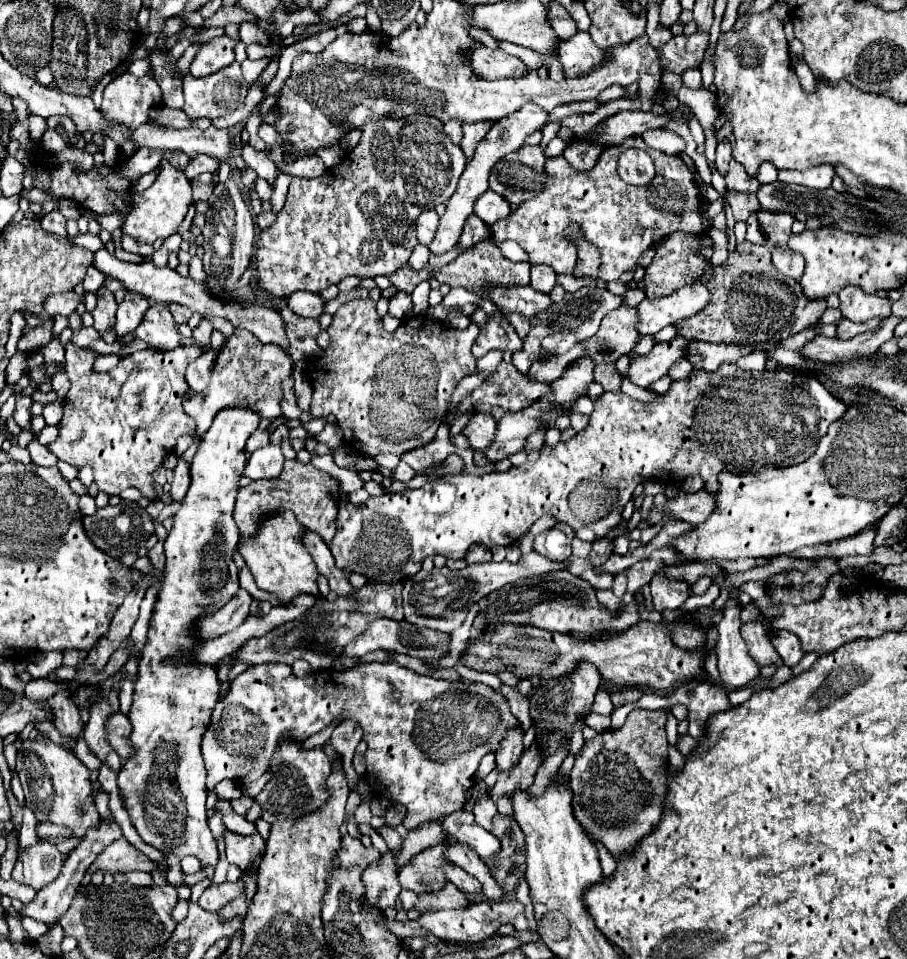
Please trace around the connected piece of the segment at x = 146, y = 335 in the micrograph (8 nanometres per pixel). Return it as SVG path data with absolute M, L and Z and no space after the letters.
M154 303L140 327L134 333L138 339L146 341L156 351L172 351L182 345L182 335L178 331L178 323L174 321L168 305Z

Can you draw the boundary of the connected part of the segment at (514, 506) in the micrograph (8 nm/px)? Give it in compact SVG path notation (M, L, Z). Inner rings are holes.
M722 363L716 373L696 369L692 377L674 381L670 391L654 403L642 403L624 393L604 393L598 401L594 401L588 425L570 441L560 441L554 449L542 449L540 459L534 465L512 467L506 473L492 471L480 477L462 473L446 475L416 491L370 497L362 505L342 505L330 551L336 559L336 567L368 575L368 581L402 581L416 575L428 555L462 559L472 543L508 547L518 541L542 515L568 523L572 529L592 527L596 537L604 537L608 529L620 523L622 509L632 499L638 483L648 479L682 483L692 475L700 475L704 489L708 493L716 493L720 487L720 471L740 467L740 443L748 443L748 465L752 467L786 467L802 463L816 451L816 445L826 435L830 423L840 419L848 407L848 403L836 399L816 377L808 377L802 371L776 369L748 373L732 363ZM726 415L736 415L734 421L748 421L748 439L726 439L726 435L720 433L716 419L726 419Z

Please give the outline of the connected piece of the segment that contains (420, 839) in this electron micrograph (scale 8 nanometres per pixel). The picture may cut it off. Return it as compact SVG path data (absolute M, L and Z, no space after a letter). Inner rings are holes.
M440 821L434 823L422 823L420 827L416 827L414 831L410 831L410 835L404 839L402 845L402 853L398 857L398 865L404 867L404 863L408 863L408 859L416 853L420 853L426 847L432 847L434 843L440 843L446 837L446 833L440 827Z

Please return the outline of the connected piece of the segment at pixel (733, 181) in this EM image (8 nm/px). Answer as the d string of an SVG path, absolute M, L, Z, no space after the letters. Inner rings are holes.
M734 157L730 161L730 169L724 175L724 179L726 179L726 189L728 191L742 191L744 193L744 191L756 190L759 186L758 179L752 177L752 175L748 175L744 171L744 167L740 167L740 163L736 163Z

